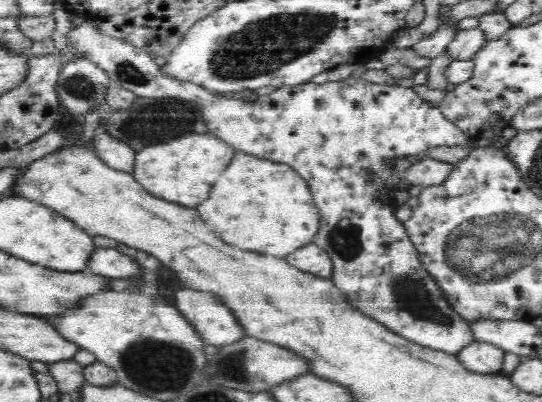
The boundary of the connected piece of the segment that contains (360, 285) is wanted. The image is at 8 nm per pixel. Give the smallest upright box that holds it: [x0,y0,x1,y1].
[65,20,477,355]

